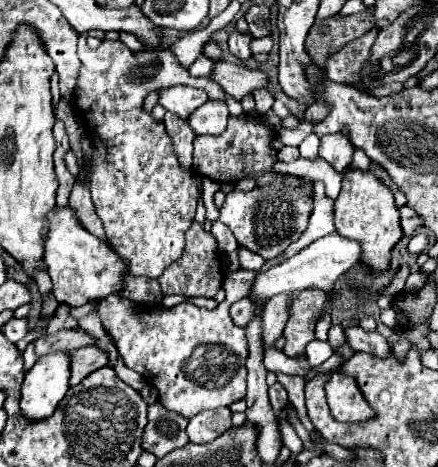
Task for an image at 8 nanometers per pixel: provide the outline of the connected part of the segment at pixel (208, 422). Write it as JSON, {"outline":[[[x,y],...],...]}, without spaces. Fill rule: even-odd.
{"outline":[[[220,407],[220,409],[202,411],[196,417],[192,417],[186,431],[188,431],[188,437],[192,443],[208,443],[208,441],[220,437],[230,427],[232,427],[230,409]]]}

